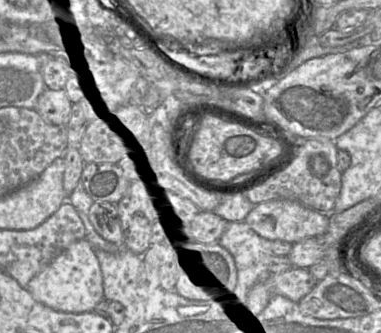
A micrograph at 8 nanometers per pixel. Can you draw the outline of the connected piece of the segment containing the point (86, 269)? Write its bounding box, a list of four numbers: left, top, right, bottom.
[26,239,104,312]

